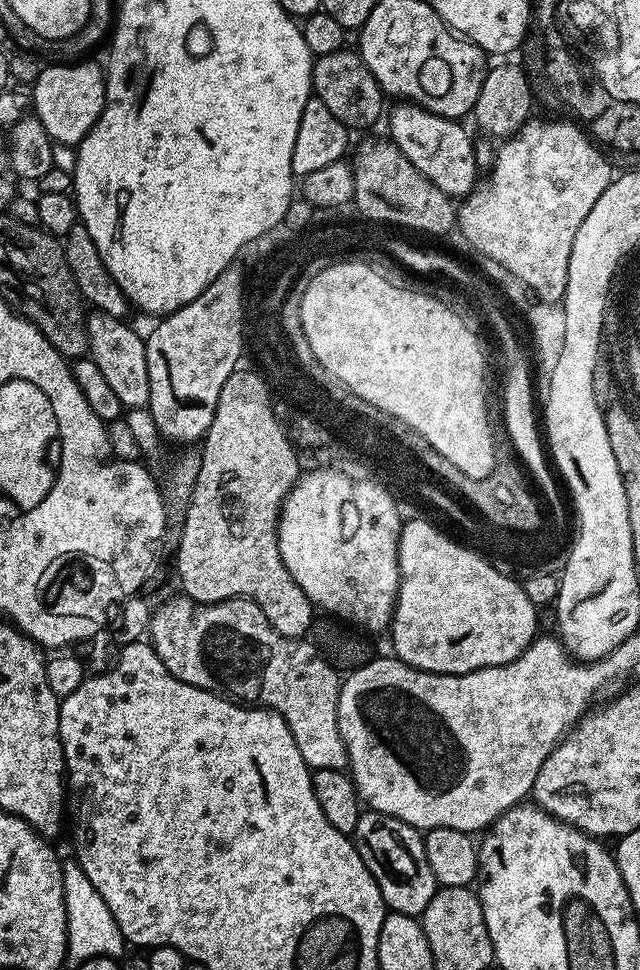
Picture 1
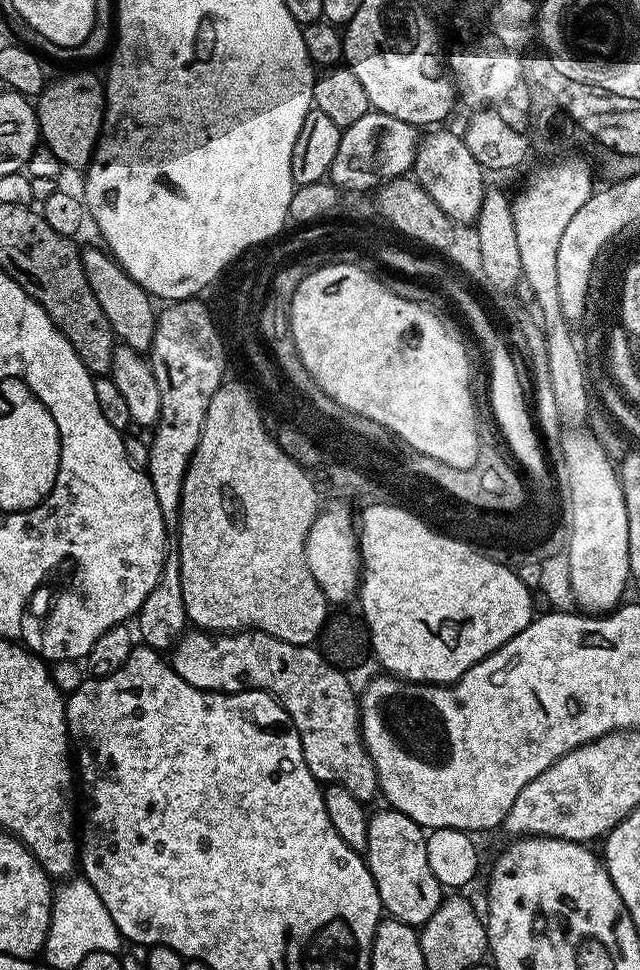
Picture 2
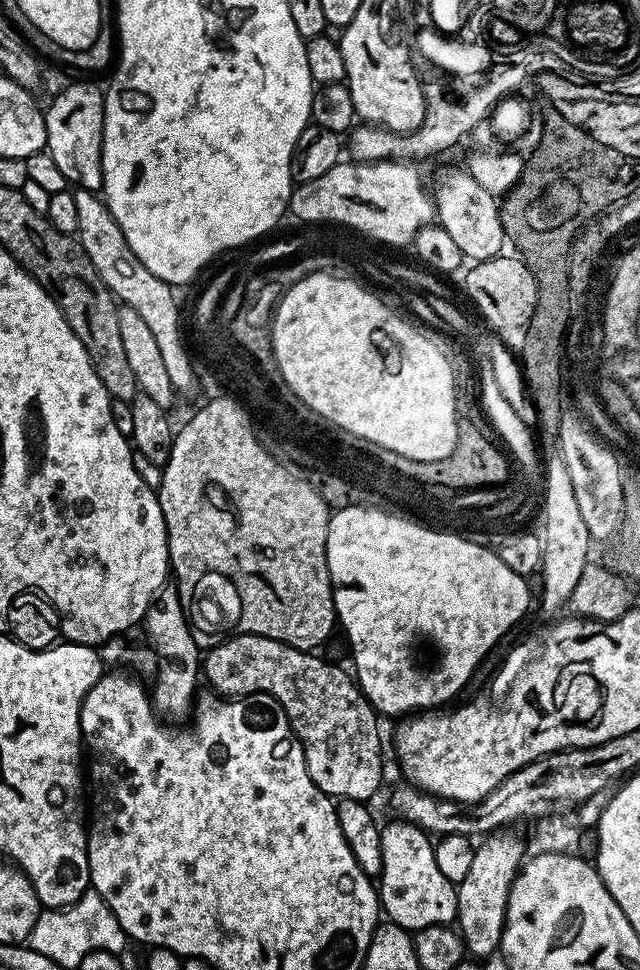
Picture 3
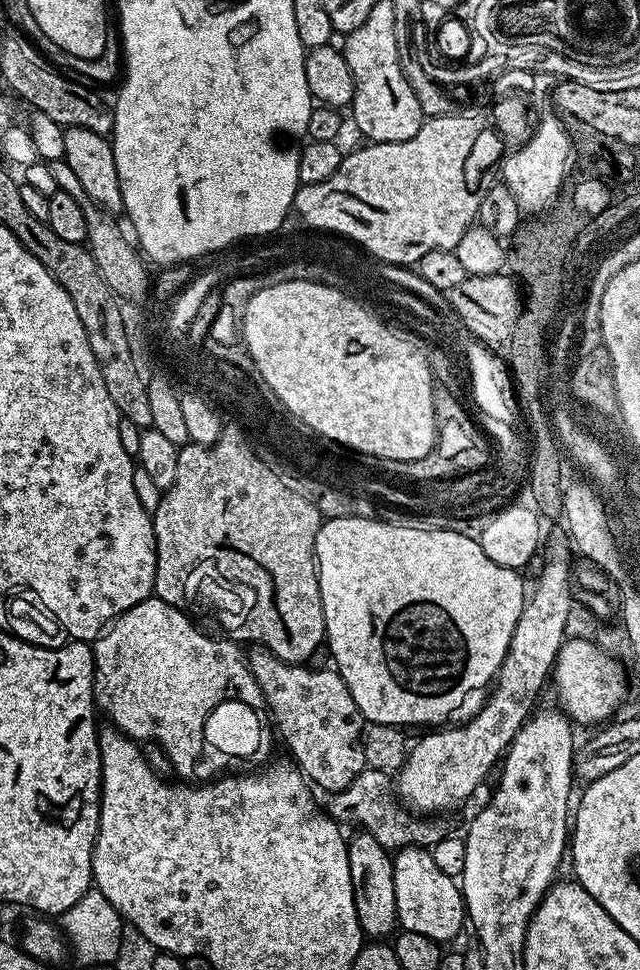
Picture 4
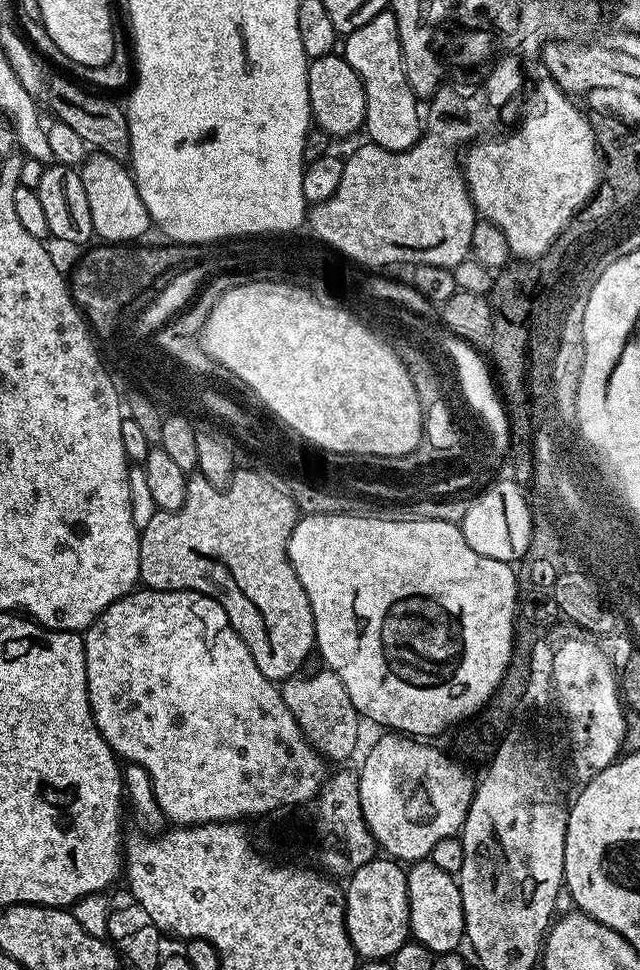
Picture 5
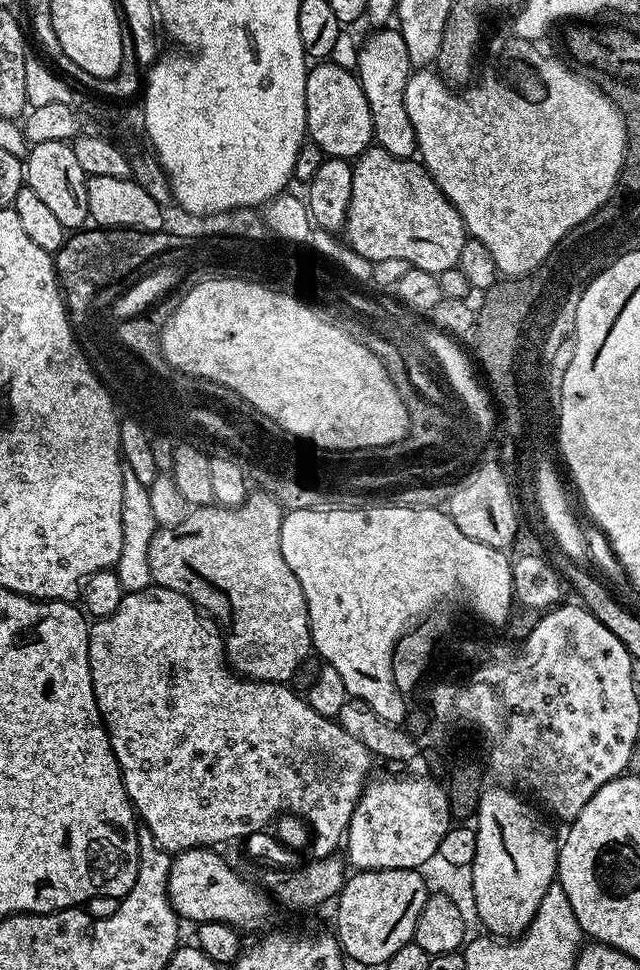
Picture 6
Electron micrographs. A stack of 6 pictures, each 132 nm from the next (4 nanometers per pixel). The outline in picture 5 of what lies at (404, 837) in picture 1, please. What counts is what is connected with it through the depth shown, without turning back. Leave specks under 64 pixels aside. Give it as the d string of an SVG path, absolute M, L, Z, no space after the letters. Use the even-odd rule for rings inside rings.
M431 858L418 860L408 873L408 931L411 939L426 946L432 953L455 952L465 943L464 907L457 877L446 870L438 870Z

